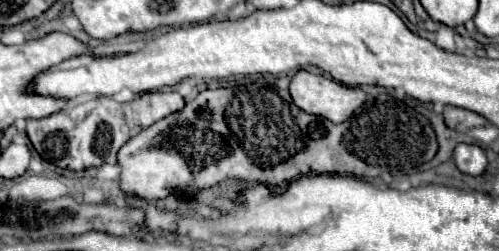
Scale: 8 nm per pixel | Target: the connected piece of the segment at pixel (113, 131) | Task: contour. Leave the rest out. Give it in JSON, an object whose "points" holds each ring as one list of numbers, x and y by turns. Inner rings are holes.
{"points":[[175,91,143,93,139,99,129,101,129,103,117,103,107,97,91,97,83,103,69,105,51,117,29,119,27,137,45,161,49,161,61,169,83,171,83,169,97,167,103,163,117,163,119,149,131,137,135,137,149,125,181,111,183,105,185,103,183,103,181,95]]}

